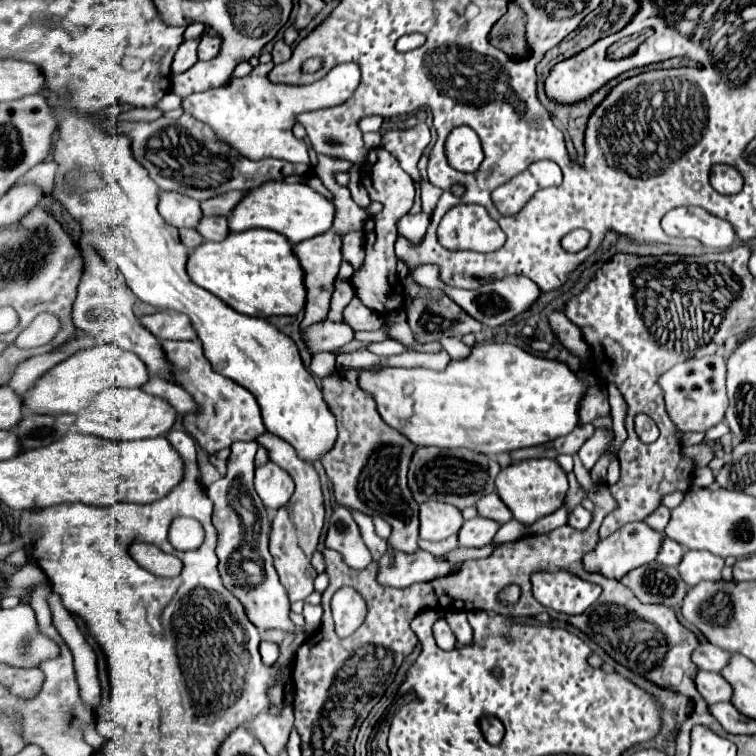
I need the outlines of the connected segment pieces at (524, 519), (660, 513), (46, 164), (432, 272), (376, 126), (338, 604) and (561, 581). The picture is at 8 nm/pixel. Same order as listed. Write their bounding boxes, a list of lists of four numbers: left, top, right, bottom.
[[496,458,568,524],[644,506,670,532],[14,160,56,194],[412,266,440,288],[360,116,382,132],[332,588,367,638],[530,570,602,614]]

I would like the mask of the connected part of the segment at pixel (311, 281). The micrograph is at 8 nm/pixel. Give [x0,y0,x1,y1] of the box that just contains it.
[294,230,342,328]

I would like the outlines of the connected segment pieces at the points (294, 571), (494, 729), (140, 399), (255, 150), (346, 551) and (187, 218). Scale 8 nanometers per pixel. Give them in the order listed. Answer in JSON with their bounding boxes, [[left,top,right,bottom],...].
[[256,432,324,602],[480,716,505,745],[76,388,176,440],[182,62,360,164],[326,506,372,570],[160,192,202,228]]

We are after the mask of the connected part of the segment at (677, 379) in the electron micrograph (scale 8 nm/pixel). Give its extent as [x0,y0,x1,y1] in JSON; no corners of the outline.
[660,356,726,432]

